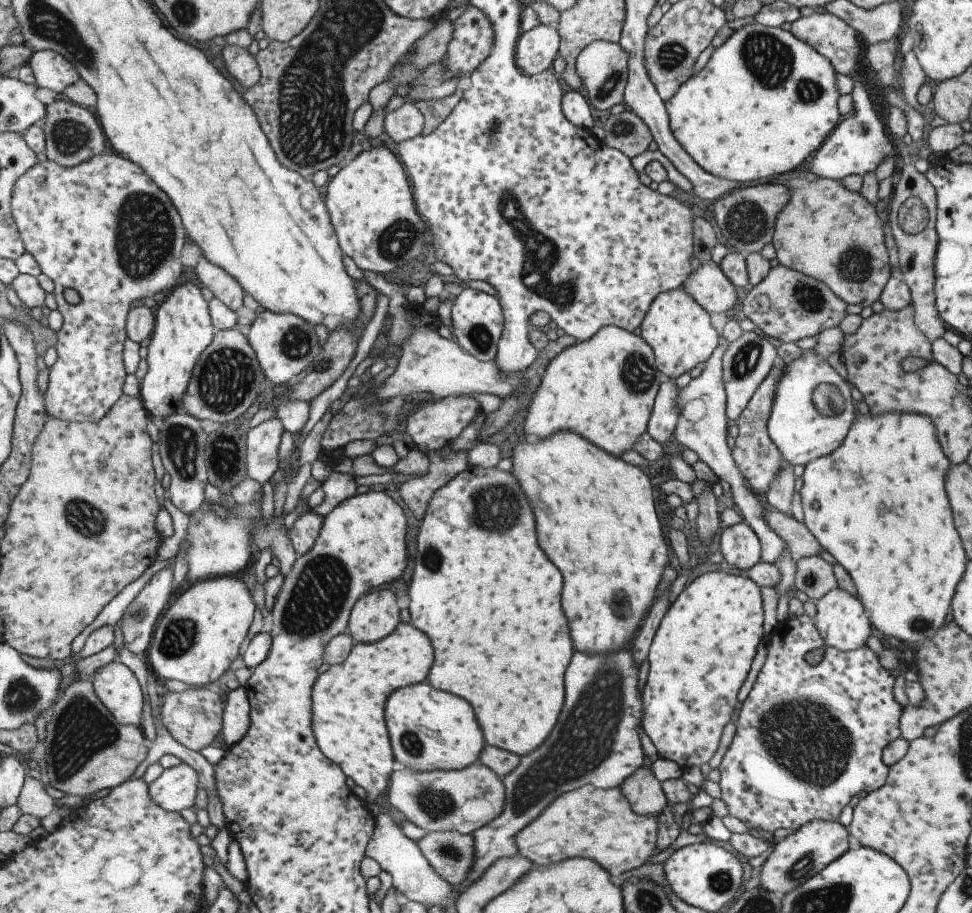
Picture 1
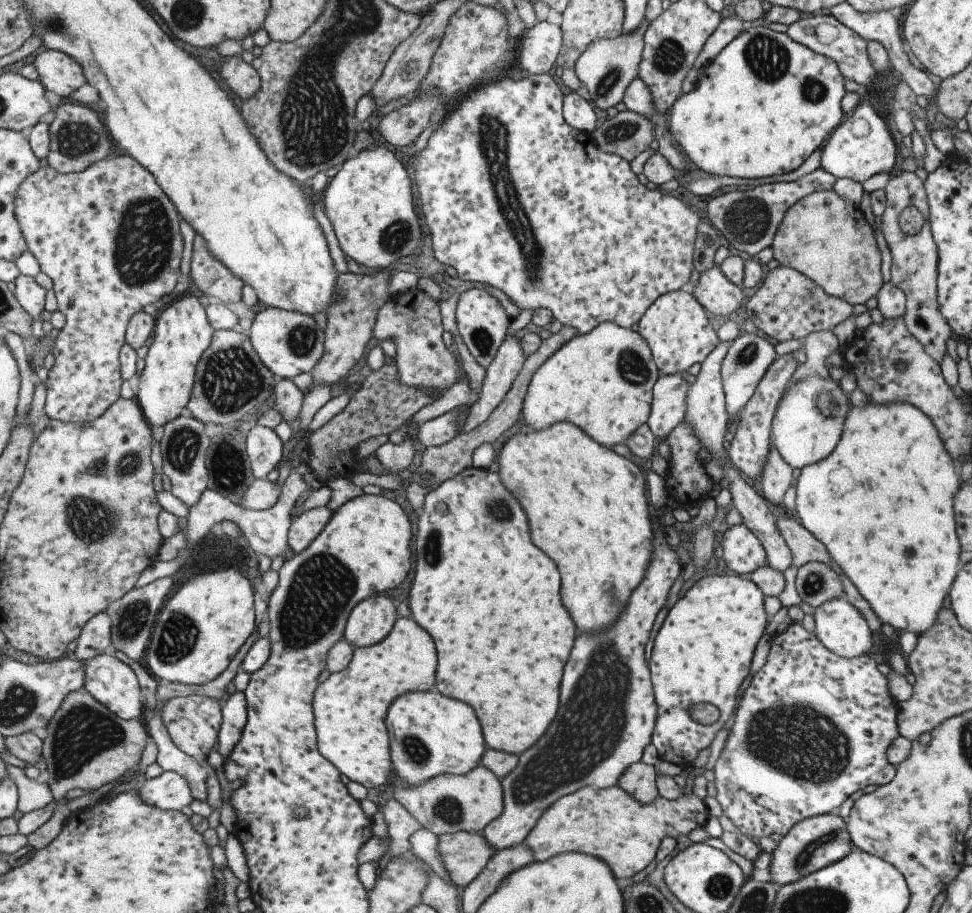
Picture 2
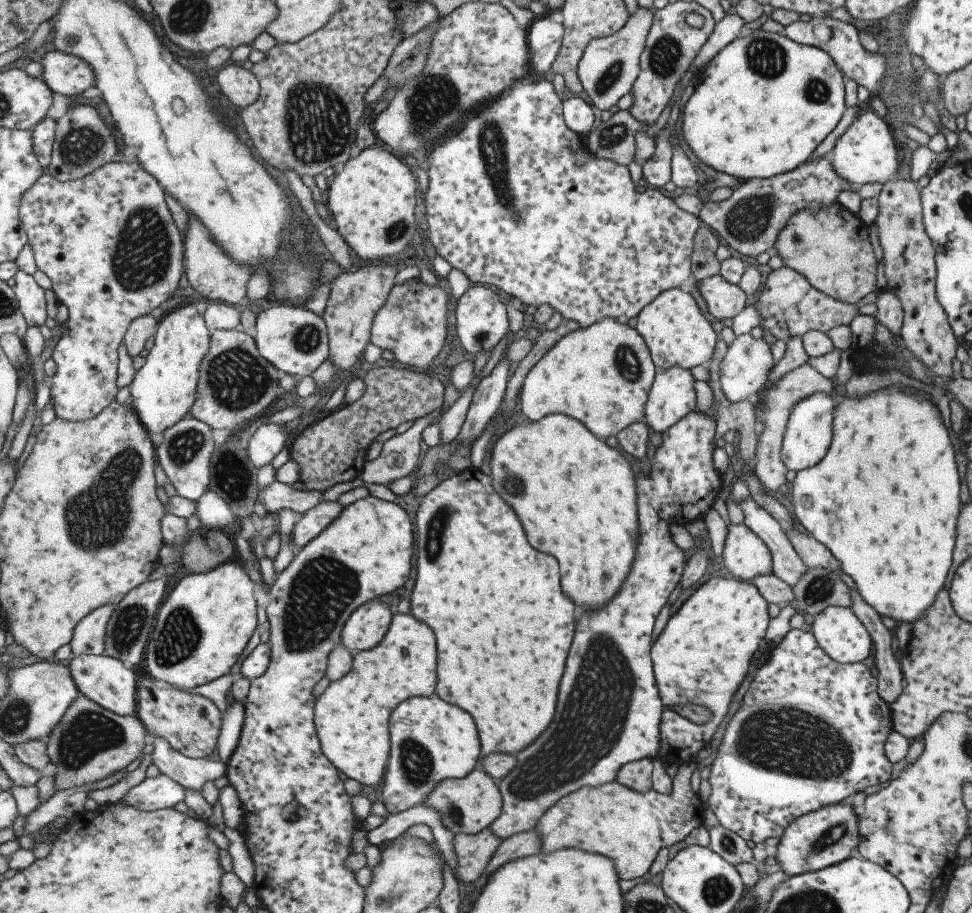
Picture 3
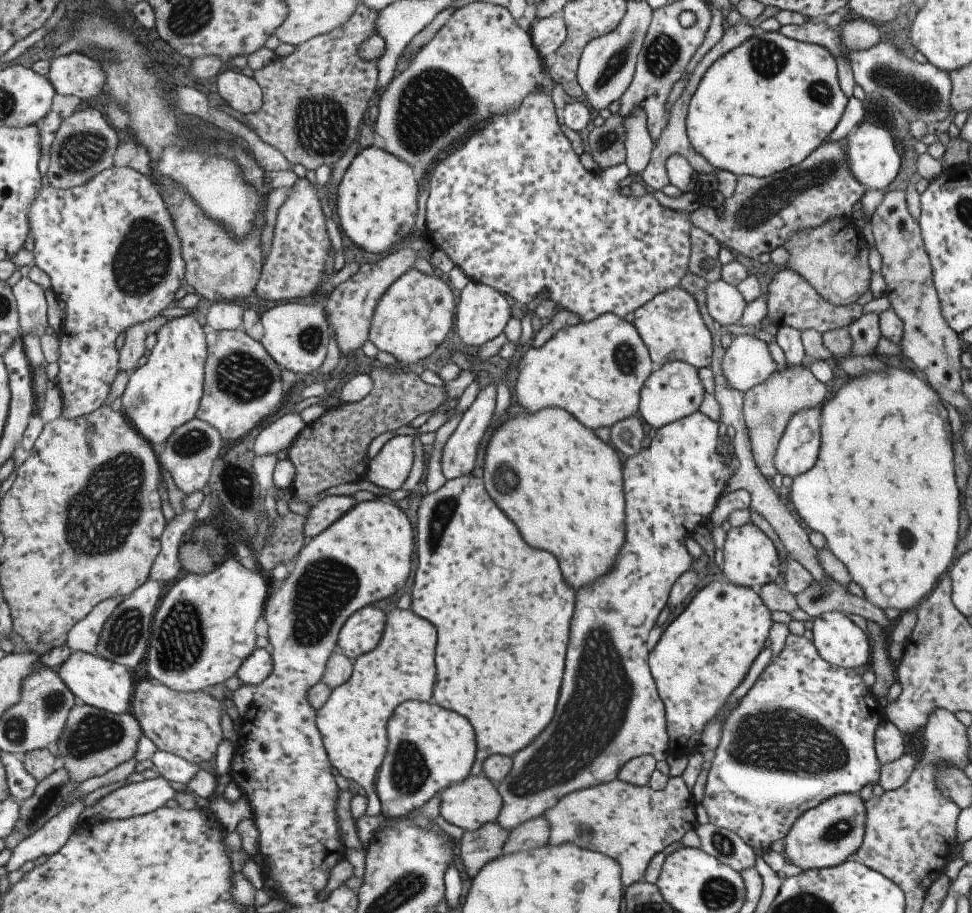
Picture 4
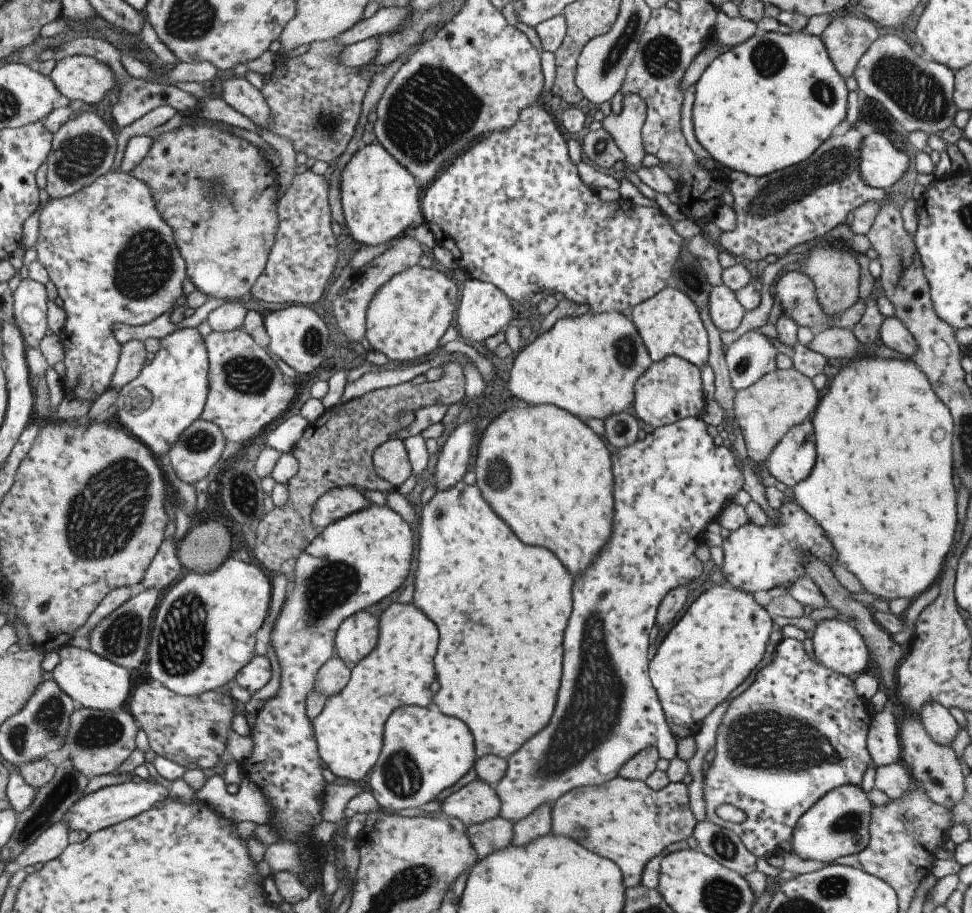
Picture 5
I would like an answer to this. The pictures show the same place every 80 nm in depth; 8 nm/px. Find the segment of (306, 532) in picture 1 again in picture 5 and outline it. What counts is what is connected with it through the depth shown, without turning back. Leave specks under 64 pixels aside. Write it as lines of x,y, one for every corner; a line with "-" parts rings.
351,485
333,487
324,492
315,502
310,514
311,522
323,529
328,524
360,511
371,504
365,494

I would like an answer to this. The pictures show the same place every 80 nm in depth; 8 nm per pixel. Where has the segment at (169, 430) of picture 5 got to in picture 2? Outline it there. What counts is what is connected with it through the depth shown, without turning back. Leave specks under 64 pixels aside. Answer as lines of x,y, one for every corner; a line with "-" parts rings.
181,295
173,300
170,306
158,312
151,345
144,357
143,370
132,381
135,388
134,400
149,428
163,426
185,413
197,361
209,346
213,331
206,319
204,308
193,296

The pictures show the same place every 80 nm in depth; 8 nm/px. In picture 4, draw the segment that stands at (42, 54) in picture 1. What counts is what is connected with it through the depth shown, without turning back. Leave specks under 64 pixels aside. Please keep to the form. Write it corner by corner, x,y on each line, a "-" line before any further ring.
77,52
50,59
47,78
58,95
89,100
104,92
102,66
87,55

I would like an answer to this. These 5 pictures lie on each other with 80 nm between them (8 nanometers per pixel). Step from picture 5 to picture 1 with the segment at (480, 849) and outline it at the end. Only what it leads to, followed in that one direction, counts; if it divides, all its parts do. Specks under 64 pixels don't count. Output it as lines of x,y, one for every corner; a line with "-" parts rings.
435,831
427,833
417,846
433,870
449,884
459,885
472,871
475,856
472,834
462,835
455,831

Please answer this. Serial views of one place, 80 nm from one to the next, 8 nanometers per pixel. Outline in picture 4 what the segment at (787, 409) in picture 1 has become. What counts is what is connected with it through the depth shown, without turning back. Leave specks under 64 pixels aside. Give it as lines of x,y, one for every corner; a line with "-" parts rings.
820,406
794,414
775,447
772,463
776,473
791,478
807,472
819,450

